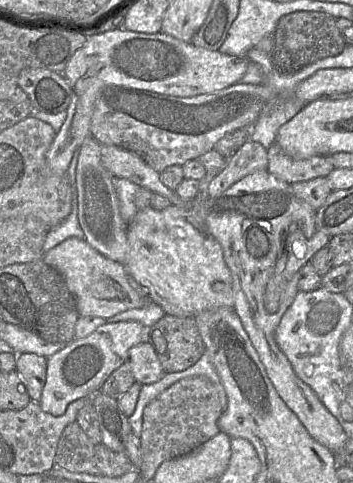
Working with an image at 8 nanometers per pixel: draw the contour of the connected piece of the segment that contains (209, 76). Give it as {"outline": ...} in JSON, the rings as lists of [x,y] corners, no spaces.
{"outline":[[[117,27],[103,32],[88,33],[87,41],[68,61],[63,76],[72,88],[72,101],[67,109],[67,117],[61,129],[56,132],[47,152],[49,169],[57,175],[65,175],[74,153],[87,137],[92,136],[91,119],[99,93],[108,86],[122,86],[137,90],[151,91],[175,97],[193,97],[210,94],[238,83],[245,75],[249,59],[197,47],[190,42],[181,41],[162,31],[153,34],[134,32]]]}

